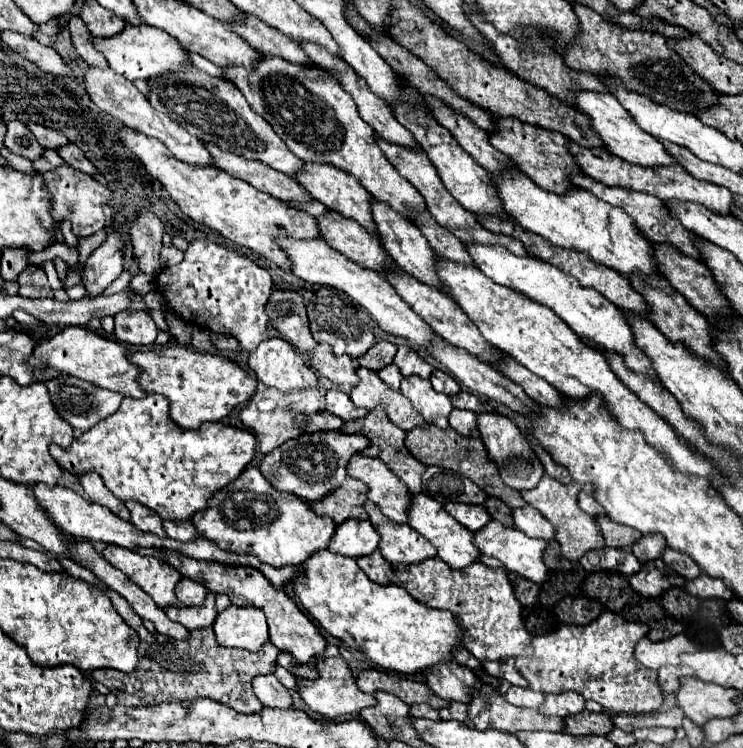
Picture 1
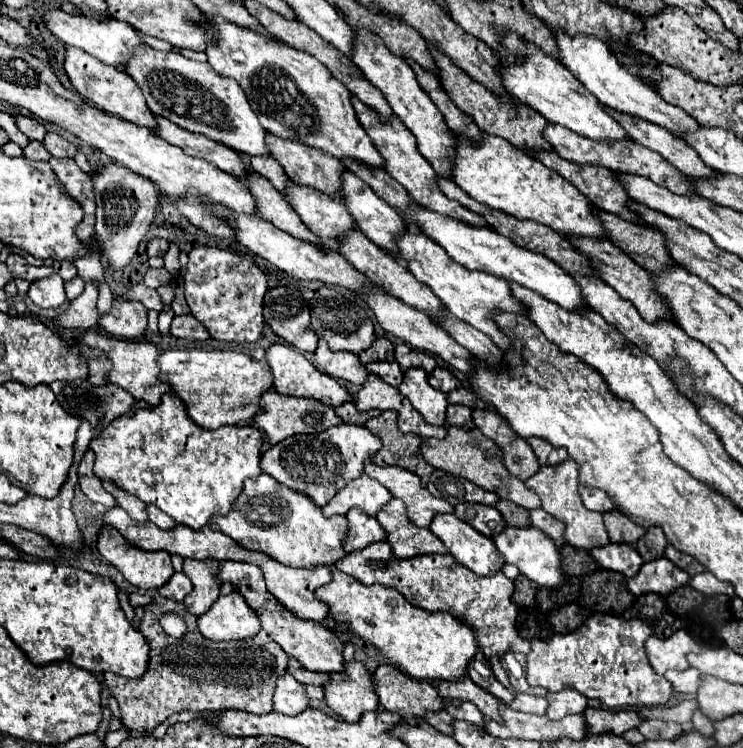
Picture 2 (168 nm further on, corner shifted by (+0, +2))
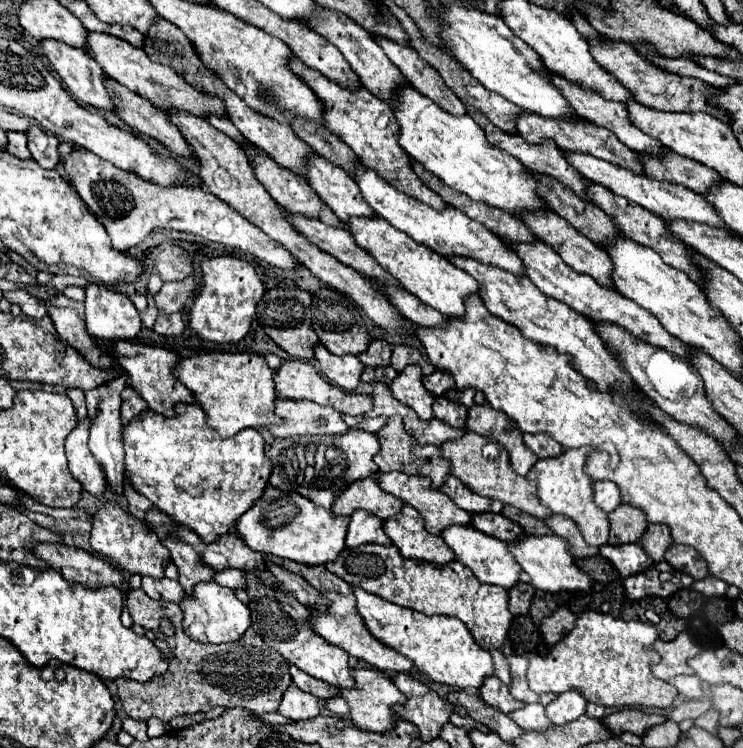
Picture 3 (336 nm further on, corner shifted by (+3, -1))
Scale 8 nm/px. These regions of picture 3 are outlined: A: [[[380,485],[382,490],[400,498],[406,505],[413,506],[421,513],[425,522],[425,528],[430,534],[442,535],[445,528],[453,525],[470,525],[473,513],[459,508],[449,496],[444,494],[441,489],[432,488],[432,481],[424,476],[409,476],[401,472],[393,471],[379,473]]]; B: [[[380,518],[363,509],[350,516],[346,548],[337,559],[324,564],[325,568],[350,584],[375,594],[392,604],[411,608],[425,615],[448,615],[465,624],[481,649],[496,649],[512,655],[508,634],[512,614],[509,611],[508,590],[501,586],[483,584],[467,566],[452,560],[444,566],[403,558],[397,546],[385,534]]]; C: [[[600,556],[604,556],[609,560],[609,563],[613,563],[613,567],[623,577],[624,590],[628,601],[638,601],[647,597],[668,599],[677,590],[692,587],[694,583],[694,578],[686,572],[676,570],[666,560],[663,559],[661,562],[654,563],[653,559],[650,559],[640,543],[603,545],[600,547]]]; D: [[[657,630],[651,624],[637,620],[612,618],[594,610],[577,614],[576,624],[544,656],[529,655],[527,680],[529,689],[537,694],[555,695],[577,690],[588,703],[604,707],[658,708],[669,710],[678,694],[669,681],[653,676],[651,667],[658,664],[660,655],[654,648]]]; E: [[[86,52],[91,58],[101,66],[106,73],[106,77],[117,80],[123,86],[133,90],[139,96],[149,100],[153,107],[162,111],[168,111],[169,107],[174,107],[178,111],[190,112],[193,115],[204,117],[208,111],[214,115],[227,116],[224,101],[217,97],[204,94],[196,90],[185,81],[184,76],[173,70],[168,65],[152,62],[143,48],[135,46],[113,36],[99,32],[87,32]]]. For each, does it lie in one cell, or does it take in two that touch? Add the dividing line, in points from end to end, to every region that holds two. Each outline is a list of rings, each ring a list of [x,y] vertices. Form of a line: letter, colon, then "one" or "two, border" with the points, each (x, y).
A: one
B: two, border (391, 544), (384, 545), (370, 542), (346, 547)
C: two, border (654, 563), (642, 571), (623, 579)
D: one
E: one

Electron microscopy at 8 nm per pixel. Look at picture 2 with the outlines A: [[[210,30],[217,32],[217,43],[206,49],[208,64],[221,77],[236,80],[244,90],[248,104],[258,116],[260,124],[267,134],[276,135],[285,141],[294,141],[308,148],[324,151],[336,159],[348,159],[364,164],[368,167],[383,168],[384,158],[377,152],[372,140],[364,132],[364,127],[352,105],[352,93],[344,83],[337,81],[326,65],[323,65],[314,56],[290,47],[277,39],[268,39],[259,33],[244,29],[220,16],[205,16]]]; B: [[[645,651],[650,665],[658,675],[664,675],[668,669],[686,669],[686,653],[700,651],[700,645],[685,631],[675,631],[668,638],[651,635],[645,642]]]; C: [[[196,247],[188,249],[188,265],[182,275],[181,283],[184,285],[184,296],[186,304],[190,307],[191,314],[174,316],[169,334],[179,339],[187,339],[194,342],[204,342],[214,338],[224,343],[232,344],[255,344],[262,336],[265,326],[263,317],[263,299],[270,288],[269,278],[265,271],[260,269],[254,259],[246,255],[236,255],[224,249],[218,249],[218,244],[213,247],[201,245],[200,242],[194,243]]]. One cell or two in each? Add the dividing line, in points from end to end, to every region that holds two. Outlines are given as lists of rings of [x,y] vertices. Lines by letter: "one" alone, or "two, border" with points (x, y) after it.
A: one
B: one
C: two, border (190, 314), (201, 325), (211, 337)

